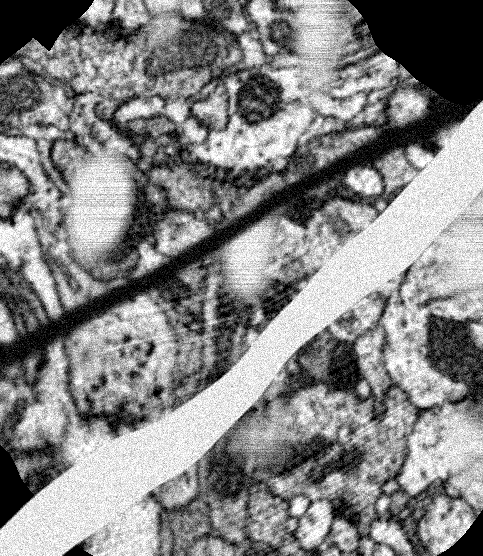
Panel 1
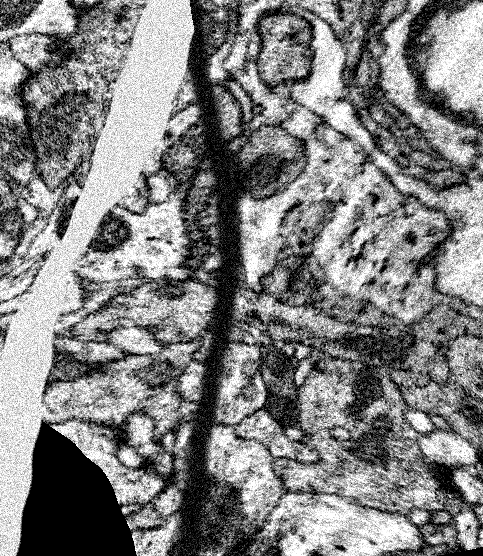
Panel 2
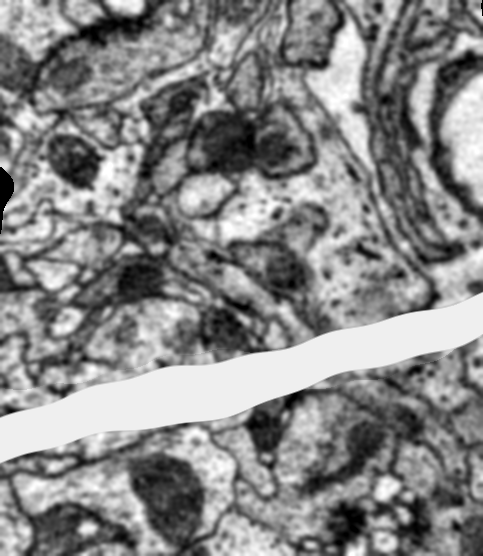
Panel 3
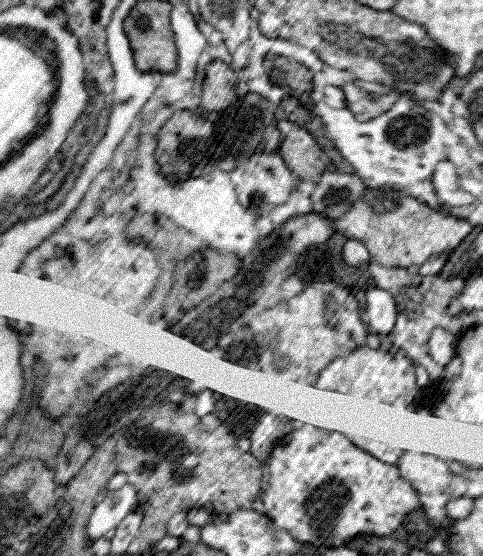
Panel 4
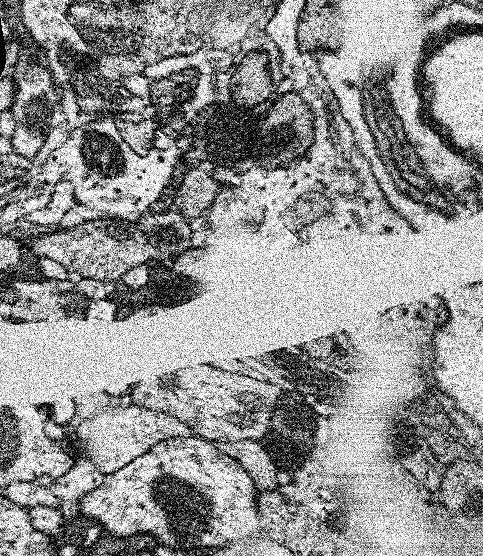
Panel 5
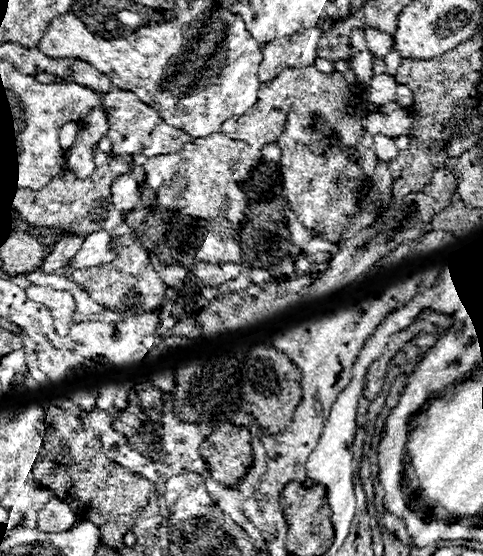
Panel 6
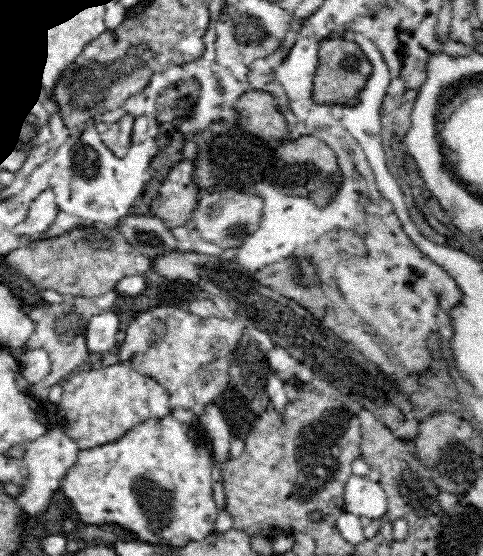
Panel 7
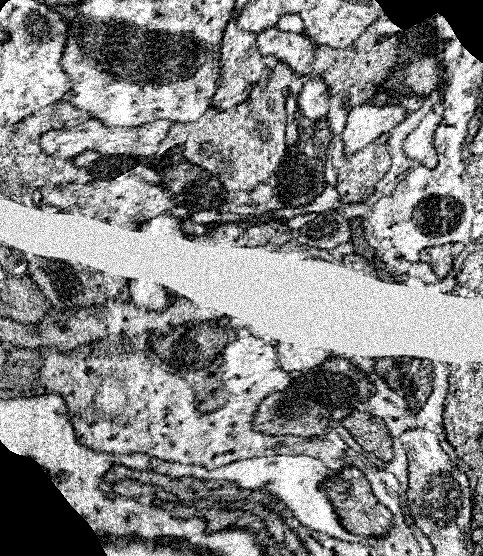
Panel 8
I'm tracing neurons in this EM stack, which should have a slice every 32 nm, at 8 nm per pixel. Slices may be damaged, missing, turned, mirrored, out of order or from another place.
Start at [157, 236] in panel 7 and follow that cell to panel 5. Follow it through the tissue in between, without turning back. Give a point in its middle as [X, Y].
[166, 231]

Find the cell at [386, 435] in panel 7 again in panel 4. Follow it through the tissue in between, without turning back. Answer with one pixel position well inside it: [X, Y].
[58, 539]

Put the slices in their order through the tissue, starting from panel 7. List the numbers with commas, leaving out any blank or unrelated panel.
7, 4, 5, 1, 2, 6, 3, 8

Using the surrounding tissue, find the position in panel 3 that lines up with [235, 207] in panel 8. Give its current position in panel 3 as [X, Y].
[205, 296]

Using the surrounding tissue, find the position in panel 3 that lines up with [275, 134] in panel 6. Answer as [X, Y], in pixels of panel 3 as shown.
[266, 472]

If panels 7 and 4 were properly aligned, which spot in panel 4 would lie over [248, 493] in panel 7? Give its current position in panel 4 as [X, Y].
[236, 477]

